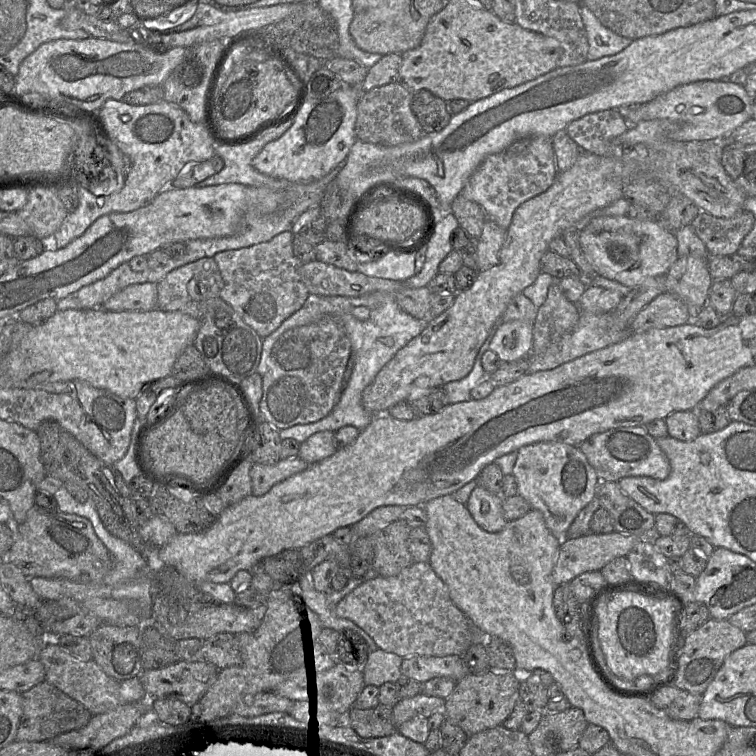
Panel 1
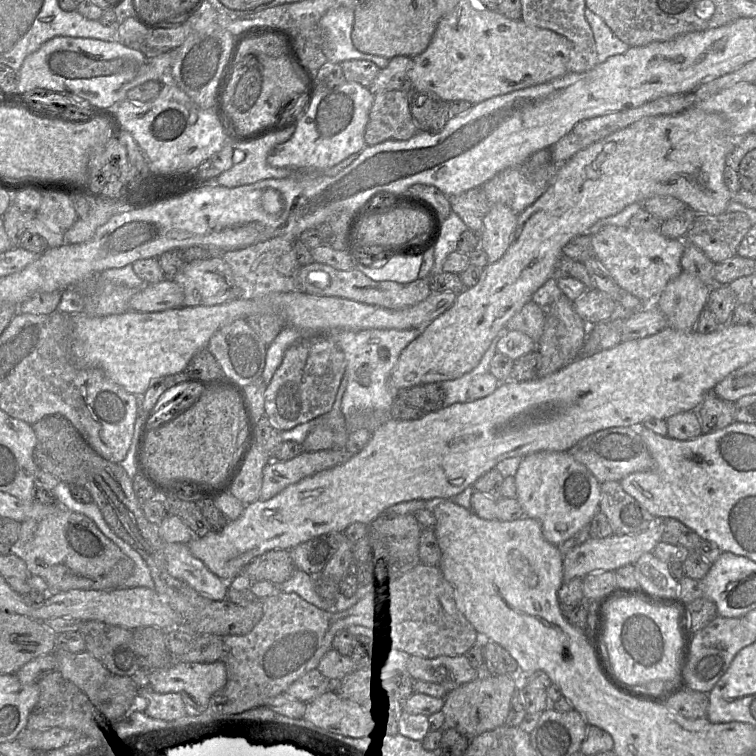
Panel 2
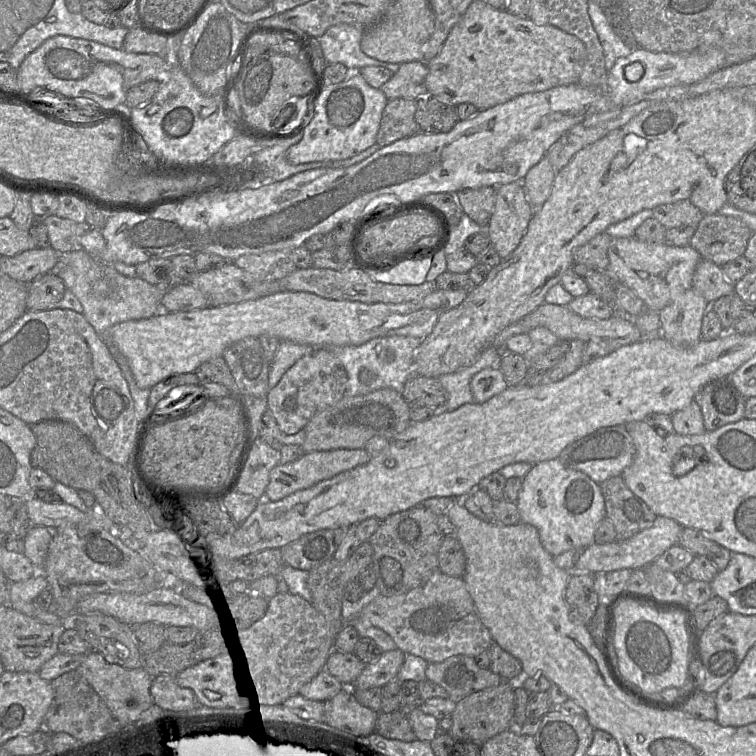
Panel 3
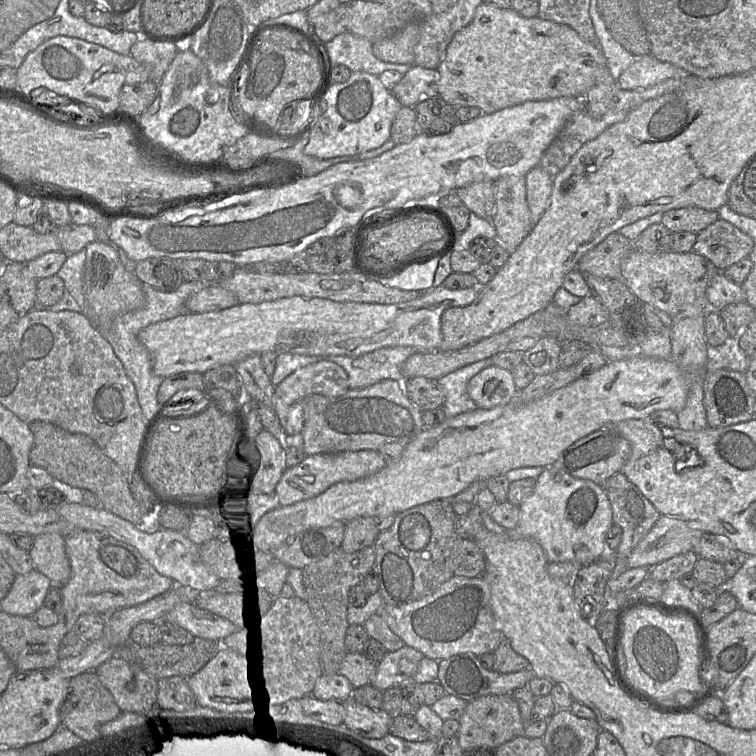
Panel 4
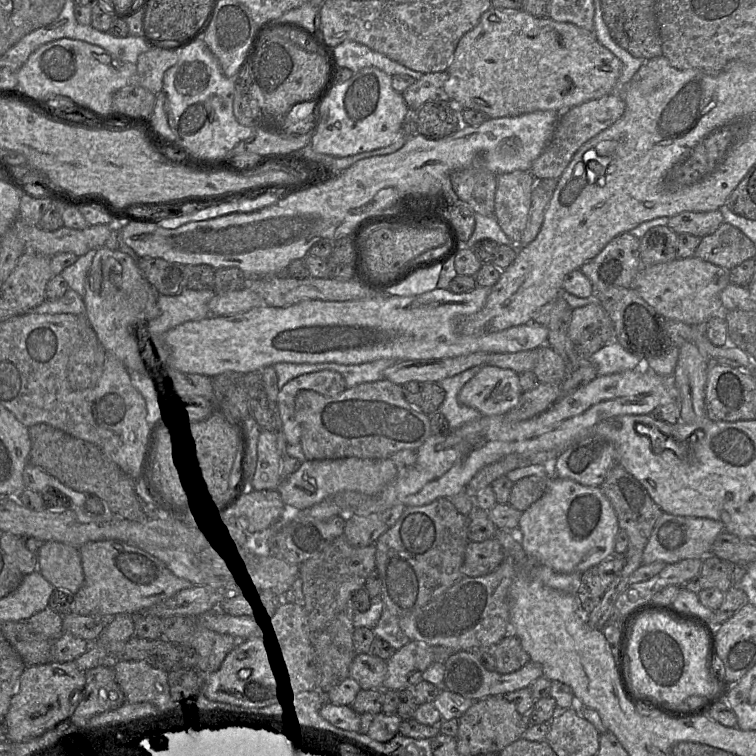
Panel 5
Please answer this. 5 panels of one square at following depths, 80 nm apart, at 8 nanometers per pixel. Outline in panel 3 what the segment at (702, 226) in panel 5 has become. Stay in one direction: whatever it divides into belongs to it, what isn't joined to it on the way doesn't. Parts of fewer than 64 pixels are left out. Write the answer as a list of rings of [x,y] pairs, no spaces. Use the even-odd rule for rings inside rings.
[[[688,200],[662,204],[652,209],[653,217],[666,229],[680,226],[696,227],[704,214]]]

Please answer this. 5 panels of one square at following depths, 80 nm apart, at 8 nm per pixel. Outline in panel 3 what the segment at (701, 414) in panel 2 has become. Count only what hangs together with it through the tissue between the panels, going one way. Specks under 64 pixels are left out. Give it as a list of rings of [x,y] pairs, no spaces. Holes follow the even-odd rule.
[[[730,375],[704,385],[695,401],[701,409],[705,431],[743,419],[746,399],[734,386]]]

